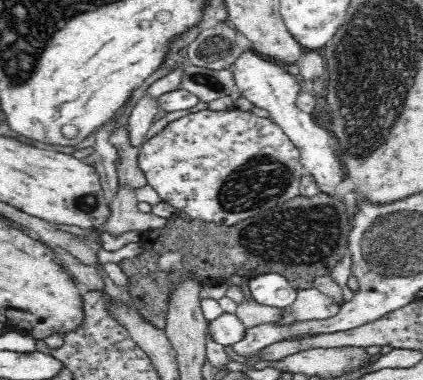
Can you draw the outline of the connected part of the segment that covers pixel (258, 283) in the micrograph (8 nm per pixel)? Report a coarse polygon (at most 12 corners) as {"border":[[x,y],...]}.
{"border":[[277,273],[250,278],[255,302],[290,307],[298,292]]}

